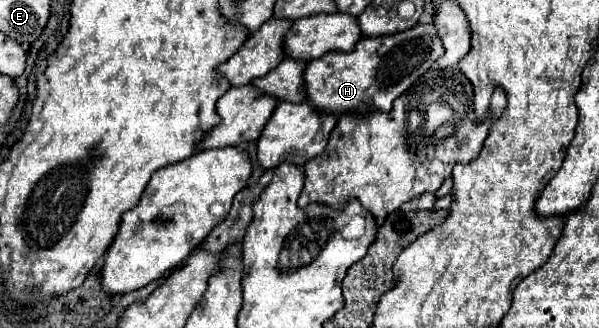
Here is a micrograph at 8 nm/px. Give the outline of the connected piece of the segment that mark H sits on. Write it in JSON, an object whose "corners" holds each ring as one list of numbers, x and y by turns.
{"corners":[[417,24,409,32,397,36,361,38,351,52,329,52,321,60,307,64,303,78,307,102,317,110,339,118,351,114,357,118,369,112,389,112,393,102,443,54,443,44,431,24]]}

